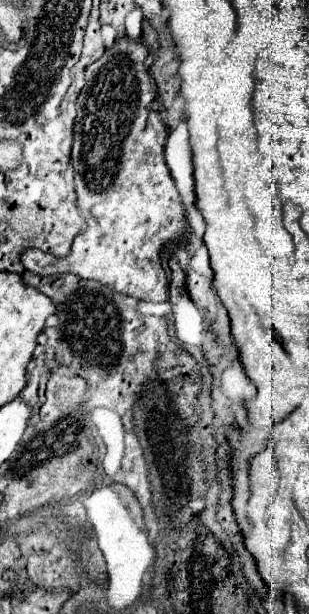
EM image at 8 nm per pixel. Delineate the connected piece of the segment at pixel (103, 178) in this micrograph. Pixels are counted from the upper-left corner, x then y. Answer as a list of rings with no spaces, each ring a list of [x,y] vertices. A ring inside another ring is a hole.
[[[122,37],[118,41],[114,41],[112,47],[108,47],[104,51],[104,55],[100,59],[96,59],[88,69],[86,69],[86,85],[78,95],[76,101],[76,123],[74,123],[74,145],[72,145],[72,167],[74,167],[74,183],[76,183],[76,195],[78,195],[78,205],[84,211],[84,219],[86,219],[86,229],[82,233],[76,235],[72,251],[64,257],[64,259],[56,259],[52,255],[42,253],[40,249],[24,249],[20,255],[20,261],[24,265],[24,269],[28,269],[30,273],[38,273],[38,275],[50,275],[50,273],[76,273],[84,279],[96,279],[112,289],[116,289],[118,293],[142,299],[142,301],[154,301],[154,303],[162,303],[168,301],[168,279],[162,279],[162,265],[160,265],[160,251],[166,243],[170,241],[182,241],[186,237],[188,231],[188,219],[186,219],[186,205],[174,185],[174,179],[170,175],[170,169],[166,165],[164,159],[164,145],[168,141],[168,127],[160,121],[158,117],[158,93],[156,93],[156,83],[148,73],[146,67],[146,59],[148,59],[150,51],[148,45],[144,43],[144,39],[130,39],[130,37]]]

